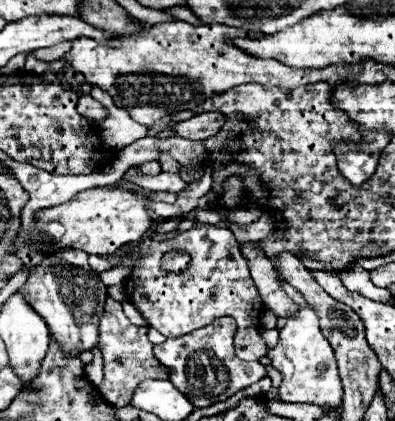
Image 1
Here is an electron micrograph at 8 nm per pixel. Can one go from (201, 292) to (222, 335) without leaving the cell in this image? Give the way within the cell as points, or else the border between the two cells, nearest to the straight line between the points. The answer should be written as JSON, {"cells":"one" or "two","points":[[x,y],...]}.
{"cells":"two","points":[[190,332],[204,326],[209,326],[218,318],[232,317],[237,324],[233,345],[239,358]]}

